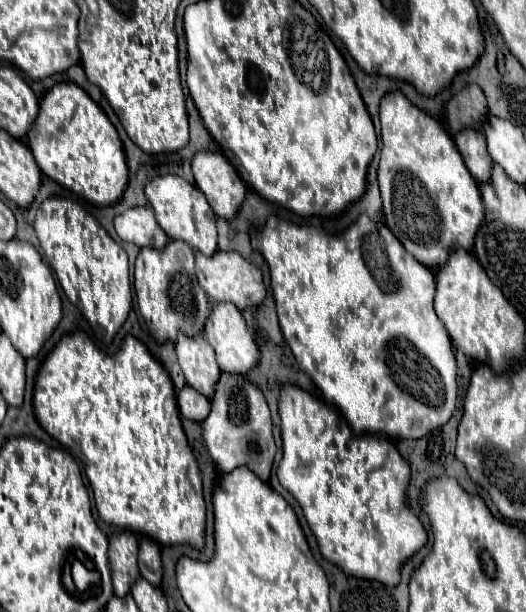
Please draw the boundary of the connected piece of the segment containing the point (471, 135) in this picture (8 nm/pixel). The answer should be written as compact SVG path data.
M464 128L454 136L454 144L460 150L466 168L470 170L470 174L480 182L490 182L490 172L492 172L492 160L486 152L486 138L484 132L472 130L472 128Z

